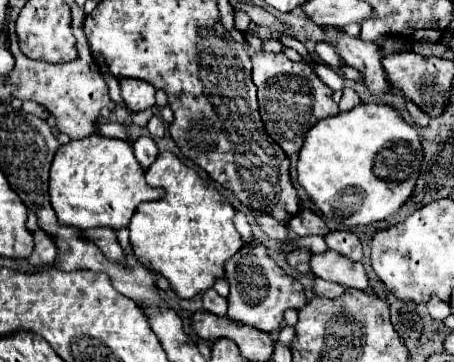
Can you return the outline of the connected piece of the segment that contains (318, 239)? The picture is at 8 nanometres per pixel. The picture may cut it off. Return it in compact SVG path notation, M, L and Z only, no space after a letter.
M292 236L292 240L282 246L282 250L294 250L294 248L308 248L314 254L324 254L328 250L328 246L326 246L322 236L306 236L306 238Z

